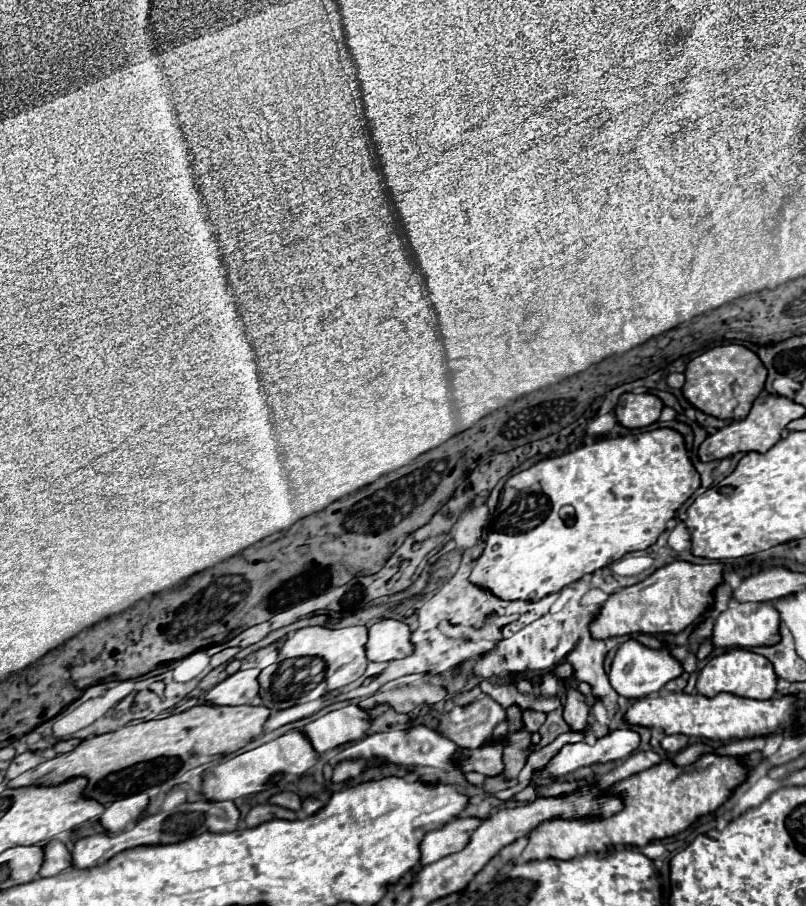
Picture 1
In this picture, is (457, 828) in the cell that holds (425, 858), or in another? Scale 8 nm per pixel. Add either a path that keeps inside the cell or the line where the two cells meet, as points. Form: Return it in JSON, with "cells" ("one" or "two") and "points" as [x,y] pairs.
{"cells":"one","points":[[442,843]]}

